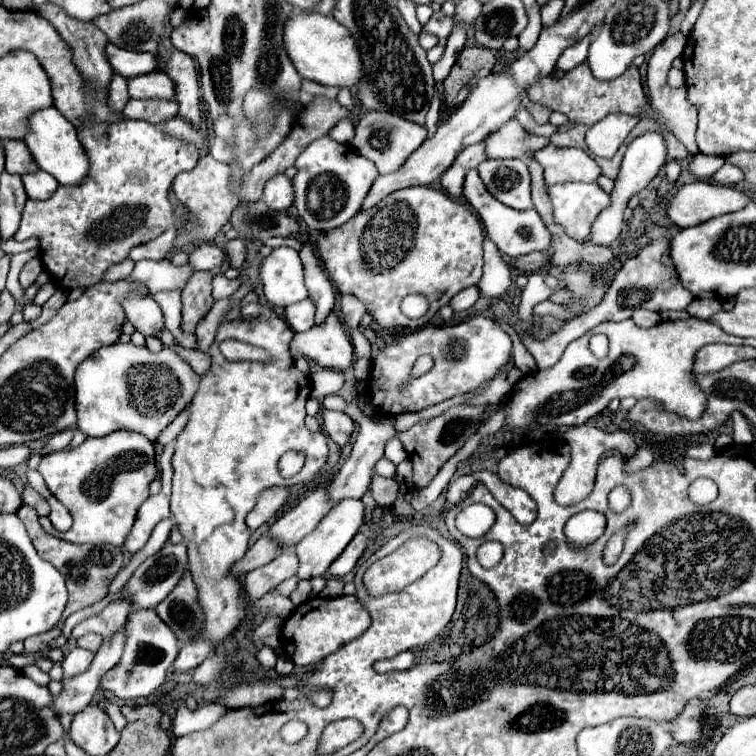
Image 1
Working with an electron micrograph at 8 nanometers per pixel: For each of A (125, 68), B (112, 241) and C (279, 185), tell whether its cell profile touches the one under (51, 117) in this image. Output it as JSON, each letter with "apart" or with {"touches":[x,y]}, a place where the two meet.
{"A":"apart","B":{"touches":[88,159]},"C":"apart"}

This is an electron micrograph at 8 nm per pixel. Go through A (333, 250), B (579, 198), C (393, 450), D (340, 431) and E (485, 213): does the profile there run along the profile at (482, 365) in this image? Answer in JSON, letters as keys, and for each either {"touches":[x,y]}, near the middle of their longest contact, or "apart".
{"A":{"touches":[415,330]},"B":"apart","C":"apart","D":"apart","E":"apart"}

